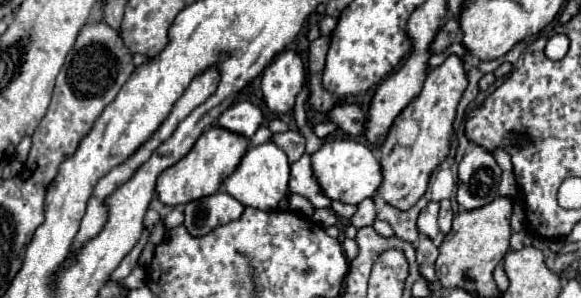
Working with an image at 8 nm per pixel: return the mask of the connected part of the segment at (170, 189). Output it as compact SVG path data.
M212 125L208 131L204 131L198 141L194 143L194 147L190 149L190 153L186 157L182 157L176 165L168 167L156 183L156 191L158 191L158 199L166 205L186 205L192 199L202 199L208 195L218 193L218 189L222 187L226 175L232 175L232 171L236 171L236 167L240 165L240 159L244 157L244 151L248 151L248 139L232 133L224 127Z

